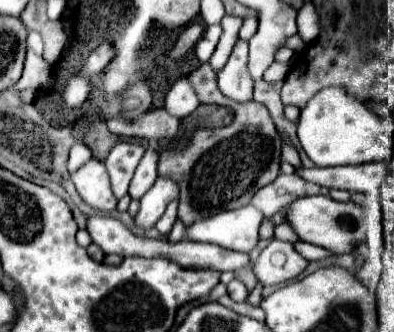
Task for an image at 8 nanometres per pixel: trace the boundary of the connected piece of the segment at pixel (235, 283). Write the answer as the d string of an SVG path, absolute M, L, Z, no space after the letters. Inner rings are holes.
M232 280L232 282L228 284L228 294L230 294L232 300L244 302L246 296L248 296L248 290L246 290L246 286L244 286L240 280Z

